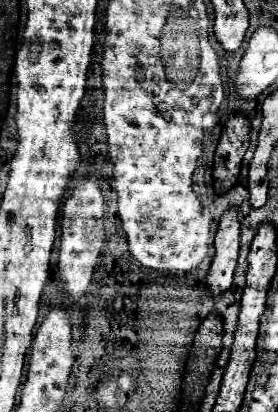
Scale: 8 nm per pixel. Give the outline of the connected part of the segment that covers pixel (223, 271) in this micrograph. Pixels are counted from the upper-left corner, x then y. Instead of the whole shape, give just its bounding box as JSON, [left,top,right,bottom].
[207,206,239,294]

